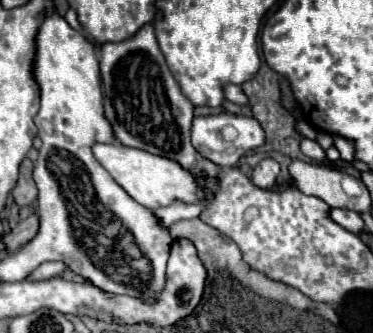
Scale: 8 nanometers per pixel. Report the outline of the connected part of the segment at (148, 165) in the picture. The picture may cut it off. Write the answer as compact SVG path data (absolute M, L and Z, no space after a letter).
M93 144L95 160L113 176L113 180L141 206L149 210L157 210L161 206L169 206L173 200L193 200L197 196L197 180L185 172L173 160L165 160L163 156L153 156L139 148L129 148L123 144Z

